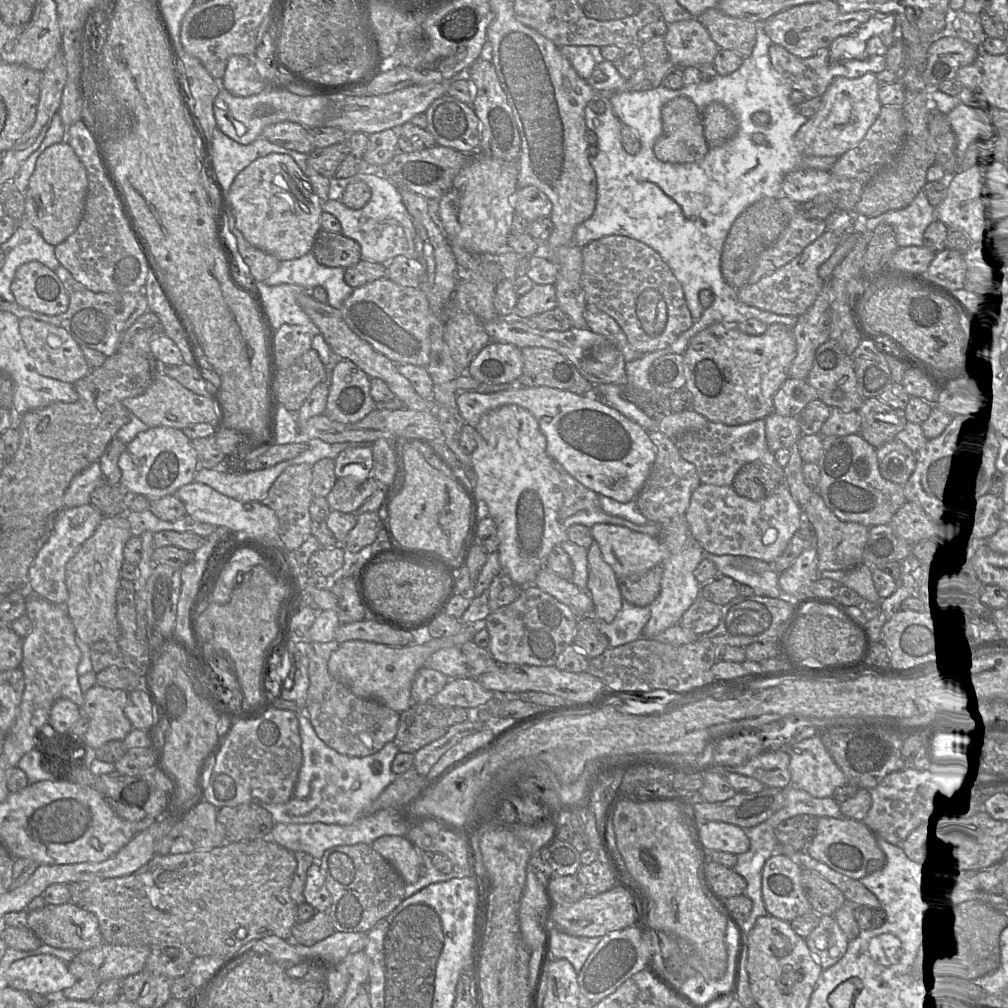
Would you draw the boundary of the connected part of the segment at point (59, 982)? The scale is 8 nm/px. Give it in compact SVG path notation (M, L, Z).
M37 954L14 961L7 971L8 986L26 993L57 996L74 983L68 963L51 954Z

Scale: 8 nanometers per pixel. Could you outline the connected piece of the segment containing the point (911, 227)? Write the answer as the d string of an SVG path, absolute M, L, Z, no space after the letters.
M922 189L914 198L912 203L903 209L891 210L873 218L861 218L860 223L858 223L857 231L860 234L869 233L871 235L879 224L885 223L889 224L894 229L896 242L899 248L923 246L924 232L935 219L936 208L929 203L927 196Z

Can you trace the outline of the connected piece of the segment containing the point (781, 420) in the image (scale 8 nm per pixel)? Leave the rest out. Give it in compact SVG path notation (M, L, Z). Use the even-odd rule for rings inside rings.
M772 413L765 423L767 445L774 453L782 448L790 448L802 436L798 417Z

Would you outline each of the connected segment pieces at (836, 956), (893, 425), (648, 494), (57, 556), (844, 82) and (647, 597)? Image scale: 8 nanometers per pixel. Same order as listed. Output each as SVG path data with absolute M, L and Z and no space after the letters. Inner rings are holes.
M820 916L817 927L805 939L811 953L823 969L835 965L846 953L849 940L835 916Z
M879 397L865 399L858 413L859 434L874 448L896 439L908 422L905 410L893 408Z
M659 430L651 432L650 438L657 451L656 459L635 500L647 520L660 525L671 518L685 515L692 493L701 482L696 467L681 456L673 439Z
M91 503L72 508L65 507L57 516L49 539L28 570L29 587L49 602L65 605L69 598L65 582L66 564L79 551L82 544L94 534L103 518L100 511Z
M868 73L856 79L836 79L821 96L818 111L798 130L795 140L800 151L806 155L839 158L856 147L881 111L879 87L876 74Z
M656 565L638 578L618 577L622 598L636 606L650 606L660 593L662 574L662 566Z

